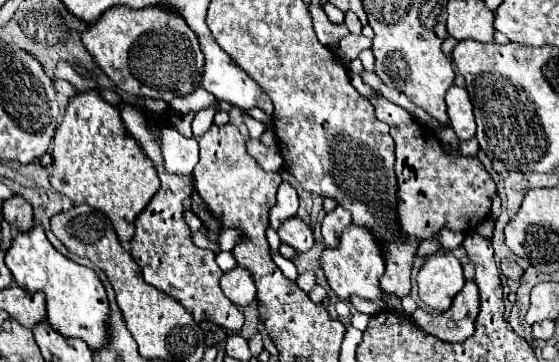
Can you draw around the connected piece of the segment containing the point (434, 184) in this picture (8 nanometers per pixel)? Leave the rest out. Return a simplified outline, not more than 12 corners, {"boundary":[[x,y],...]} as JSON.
{"boundary":[[382,95],[408,235],[476,231],[496,185]]}

